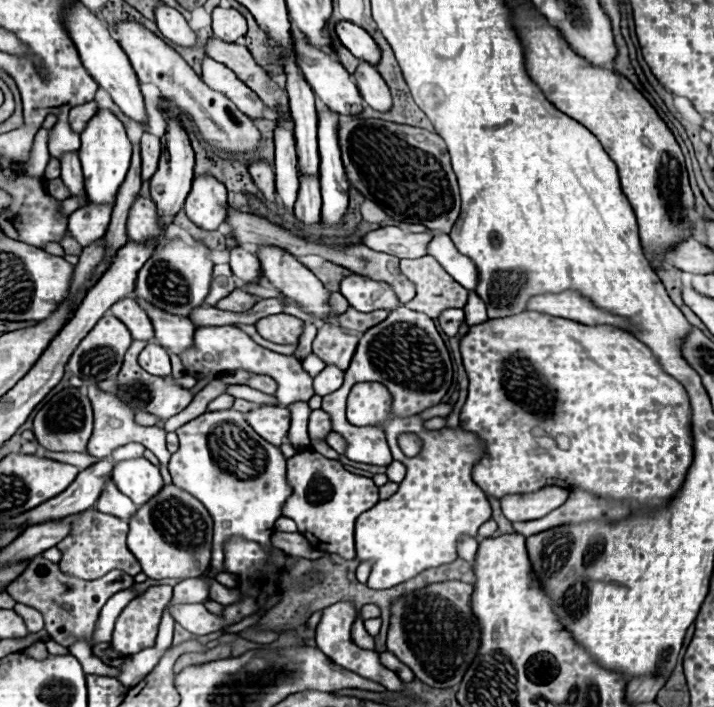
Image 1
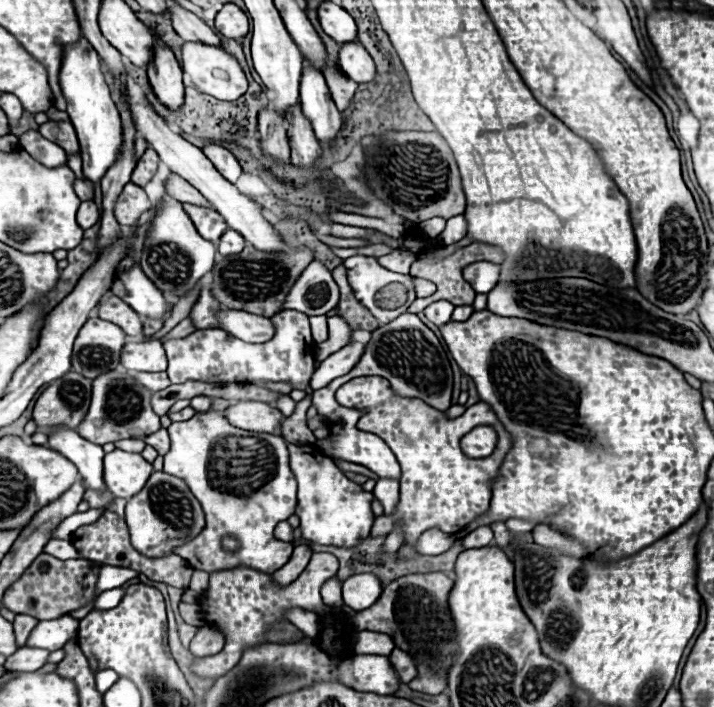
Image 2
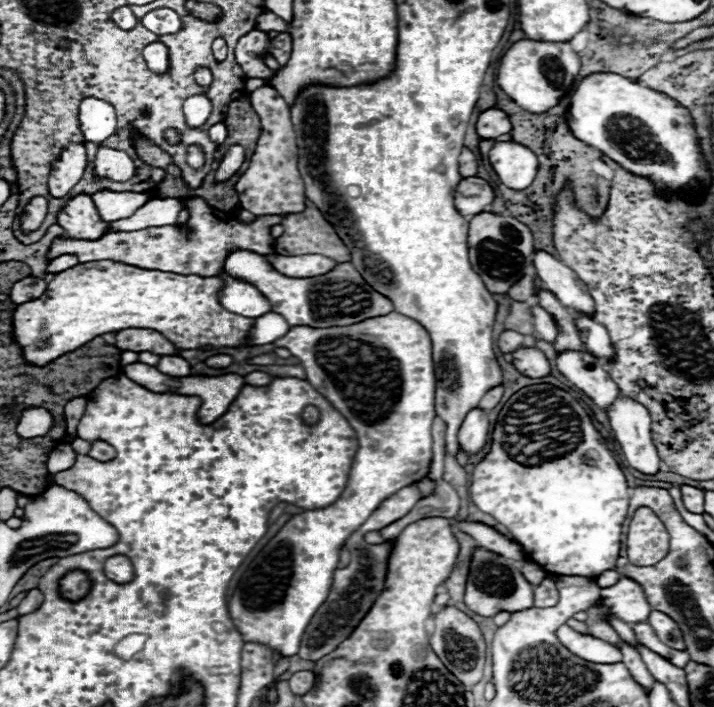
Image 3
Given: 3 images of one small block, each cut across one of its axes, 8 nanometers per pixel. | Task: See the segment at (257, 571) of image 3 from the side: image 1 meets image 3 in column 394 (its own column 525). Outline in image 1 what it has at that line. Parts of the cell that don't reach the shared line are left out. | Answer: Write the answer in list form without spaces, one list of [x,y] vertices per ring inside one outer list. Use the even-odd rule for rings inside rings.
[[[522,312],[510,318],[486,320],[484,324],[472,326],[468,334],[460,340],[460,352],[462,352],[464,368],[470,378],[468,398],[460,412],[460,426],[476,434],[484,444],[484,456],[474,464],[472,478],[486,494],[502,498],[506,494],[534,492],[544,486],[568,488],[570,484],[576,484],[608,500],[628,498],[630,510],[642,510],[642,508],[666,506],[682,486],[684,476],[692,464],[688,394],[680,382],[676,382],[660,368],[650,348],[644,346],[634,336],[630,336],[628,332],[618,332],[618,328],[586,328],[586,324],[574,324],[574,320],[558,320],[556,316],[542,316],[542,312]]]

